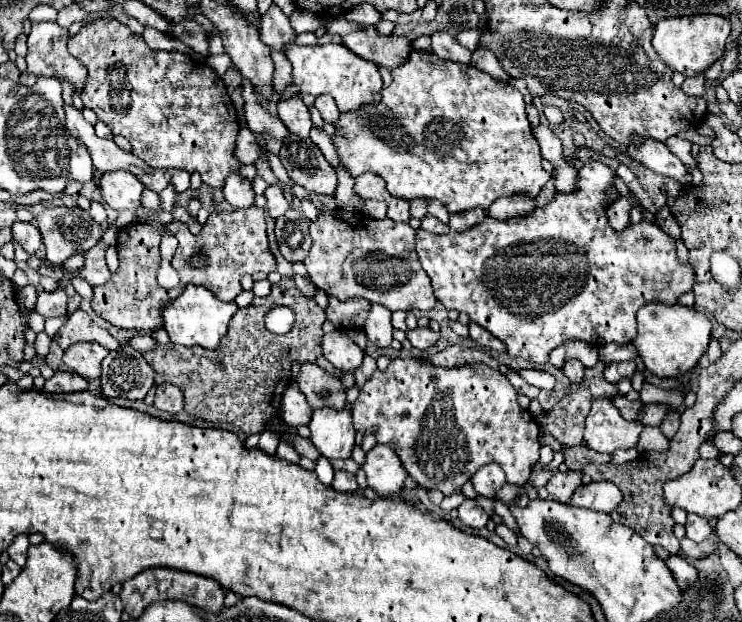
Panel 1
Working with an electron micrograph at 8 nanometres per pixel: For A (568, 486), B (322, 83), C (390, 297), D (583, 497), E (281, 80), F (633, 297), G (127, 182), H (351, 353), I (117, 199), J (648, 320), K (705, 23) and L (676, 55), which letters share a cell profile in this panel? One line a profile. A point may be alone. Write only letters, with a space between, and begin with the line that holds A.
A
B
C
D
E
F
G I
H
J
K L

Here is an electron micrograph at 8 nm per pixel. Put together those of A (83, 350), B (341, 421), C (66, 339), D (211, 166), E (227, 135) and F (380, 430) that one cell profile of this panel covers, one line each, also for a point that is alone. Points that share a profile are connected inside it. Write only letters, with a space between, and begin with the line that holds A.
A
B
C
D E
F

